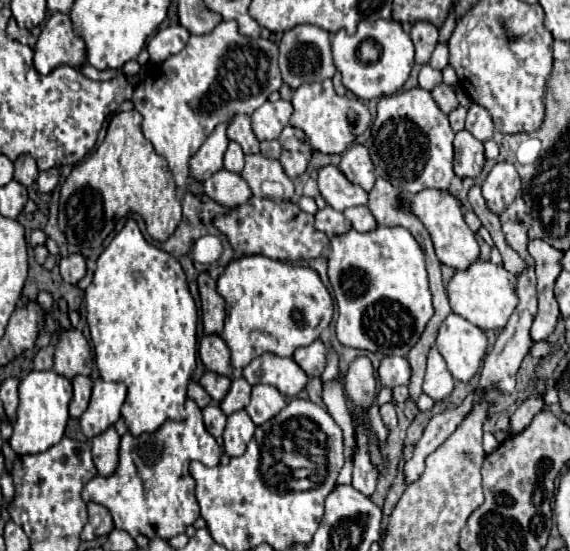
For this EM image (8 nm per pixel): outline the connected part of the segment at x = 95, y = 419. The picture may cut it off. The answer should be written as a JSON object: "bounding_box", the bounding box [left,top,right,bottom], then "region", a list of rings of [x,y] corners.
{"bounding_box":[81,378,127,440],"region":[[[101,378],[95,380],[89,408],[81,416],[81,430],[87,440],[103,434],[121,418],[125,394],[127,386],[123,386],[121,382],[105,382]]]}

